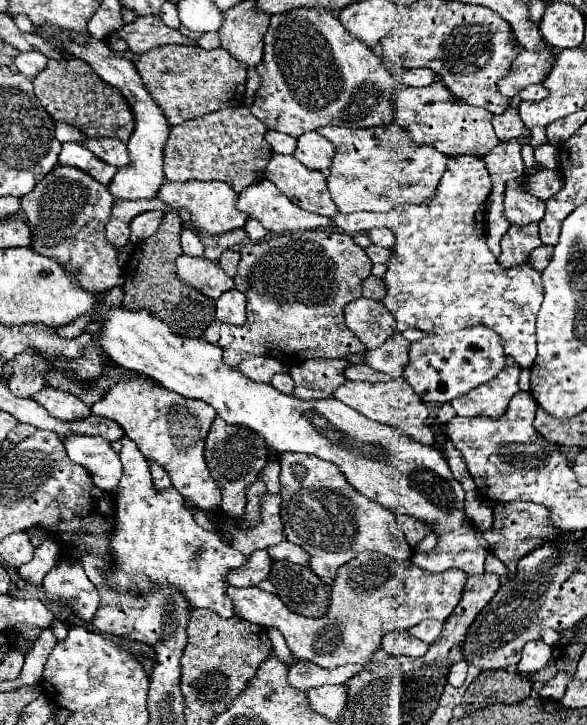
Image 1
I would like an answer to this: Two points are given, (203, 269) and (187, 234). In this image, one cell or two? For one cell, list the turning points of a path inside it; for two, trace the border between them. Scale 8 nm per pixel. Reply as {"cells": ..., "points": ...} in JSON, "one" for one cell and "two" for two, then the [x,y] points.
{"cells":"two","points":[[182,253],[194,257],[204,257]]}

